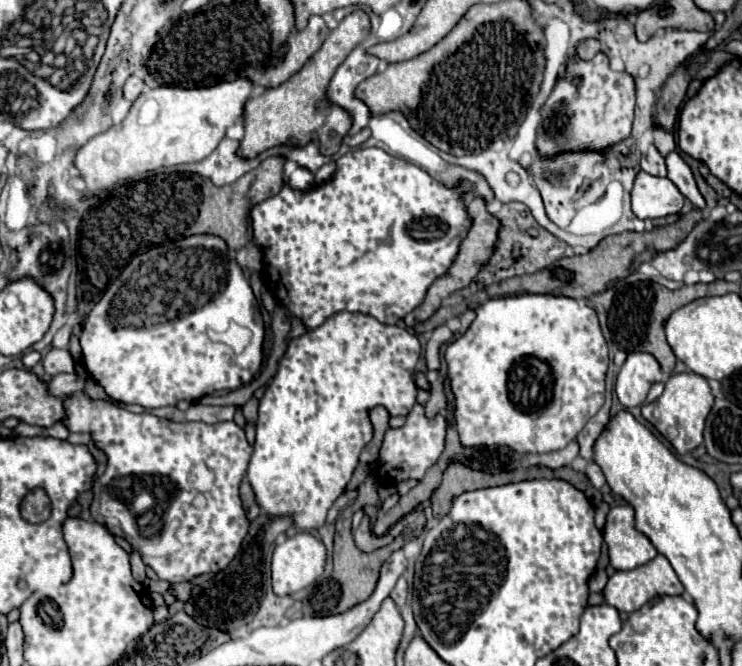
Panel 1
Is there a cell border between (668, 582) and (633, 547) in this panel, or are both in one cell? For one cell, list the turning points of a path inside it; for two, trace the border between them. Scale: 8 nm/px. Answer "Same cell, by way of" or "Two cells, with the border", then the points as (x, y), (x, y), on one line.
Two cells, with the border (611, 570), (633, 570), (637, 566), (649, 563), (658, 553)

